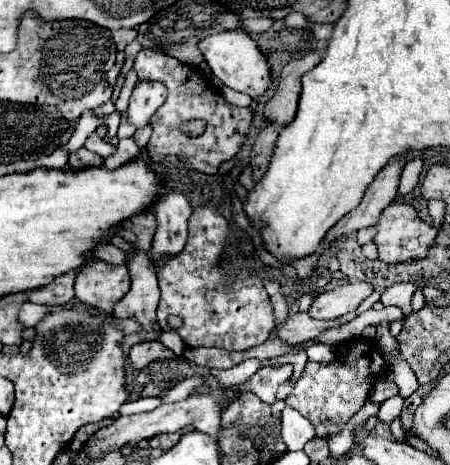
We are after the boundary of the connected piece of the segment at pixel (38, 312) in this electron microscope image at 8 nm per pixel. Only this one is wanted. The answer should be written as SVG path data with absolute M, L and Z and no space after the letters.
M27 302L27 304L21 308L19 320L25 324L25 328L31 328L31 326L37 326L39 320L43 320L47 314L49 314L49 306L39 306L39 304Z

